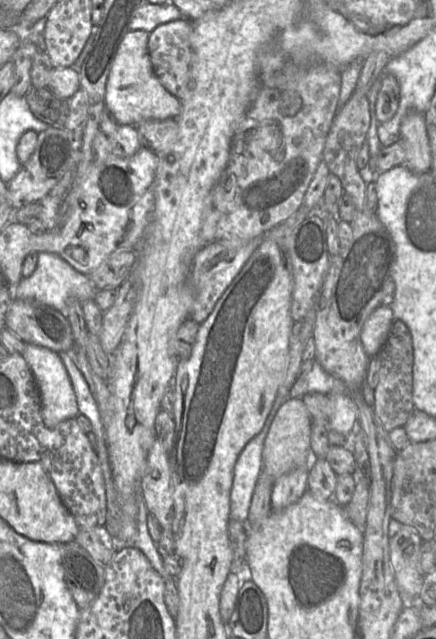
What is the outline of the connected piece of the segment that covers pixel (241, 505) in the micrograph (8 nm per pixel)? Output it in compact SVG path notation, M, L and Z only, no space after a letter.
M279 388L272 409L265 421L262 430L246 444L236 461L234 466L233 484L230 493L230 519L234 519L241 523L247 522L252 496L259 476L262 472L262 451L264 441L278 409L286 399L287 398L284 398L282 395L280 395Z

